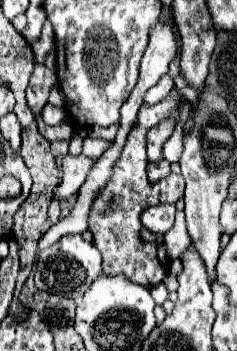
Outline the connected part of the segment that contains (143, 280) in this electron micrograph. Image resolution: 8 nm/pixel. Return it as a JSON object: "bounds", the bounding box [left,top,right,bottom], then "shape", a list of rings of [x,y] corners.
{"bounds":[90,89,186,287],"shape":[[[176,89],[170,91],[168,97],[154,105],[142,105],[138,111],[138,123],[130,131],[124,151],[114,165],[112,183],[104,187],[90,211],[90,231],[94,235],[94,245],[102,253],[102,271],[106,275],[126,275],[130,281],[142,287],[156,287],[168,273],[168,253],[164,243],[144,243],[140,239],[140,213],[146,207],[160,205],[160,203],[175,204],[184,195],[184,179],[180,175],[168,175],[158,183],[150,183],[146,177],[146,133],[164,119],[174,119],[175,123],[180,118],[180,105],[186,100],[182,93]]]}

